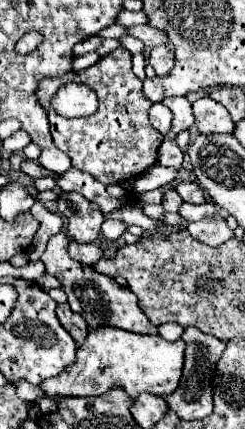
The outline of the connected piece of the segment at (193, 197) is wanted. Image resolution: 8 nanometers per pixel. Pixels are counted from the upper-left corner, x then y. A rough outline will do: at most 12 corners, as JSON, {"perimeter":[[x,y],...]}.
{"perimeter":[[193,181],[179,183],[175,191],[185,203],[205,203],[205,191]]}

